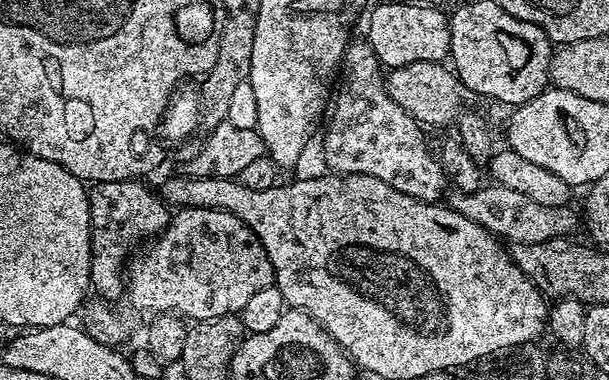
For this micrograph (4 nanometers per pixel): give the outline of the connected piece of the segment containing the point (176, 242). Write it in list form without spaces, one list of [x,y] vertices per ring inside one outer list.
[[[191,207],[178,208],[168,227],[128,262],[123,293],[137,313],[172,314],[195,322],[240,314],[257,292],[271,284],[271,259],[247,223],[225,209]]]

